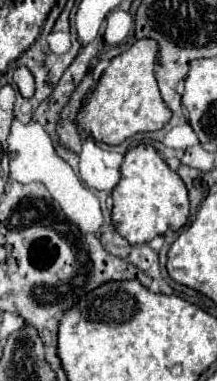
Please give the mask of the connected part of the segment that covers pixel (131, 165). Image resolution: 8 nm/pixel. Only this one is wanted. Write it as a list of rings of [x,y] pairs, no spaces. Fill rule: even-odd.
[[[138,144],[122,162],[122,178],[112,190],[112,222],[130,244],[146,244],[166,230],[180,230],[190,216],[188,190],[182,178],[158,156],[154,146]]]

